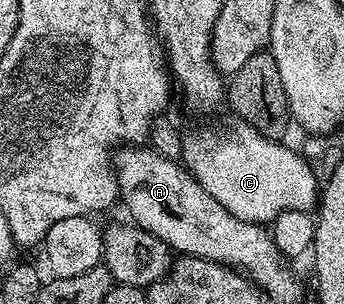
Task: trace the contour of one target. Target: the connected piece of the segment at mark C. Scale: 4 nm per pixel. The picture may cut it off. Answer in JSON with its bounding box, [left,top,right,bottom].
[182,120,319,224]

